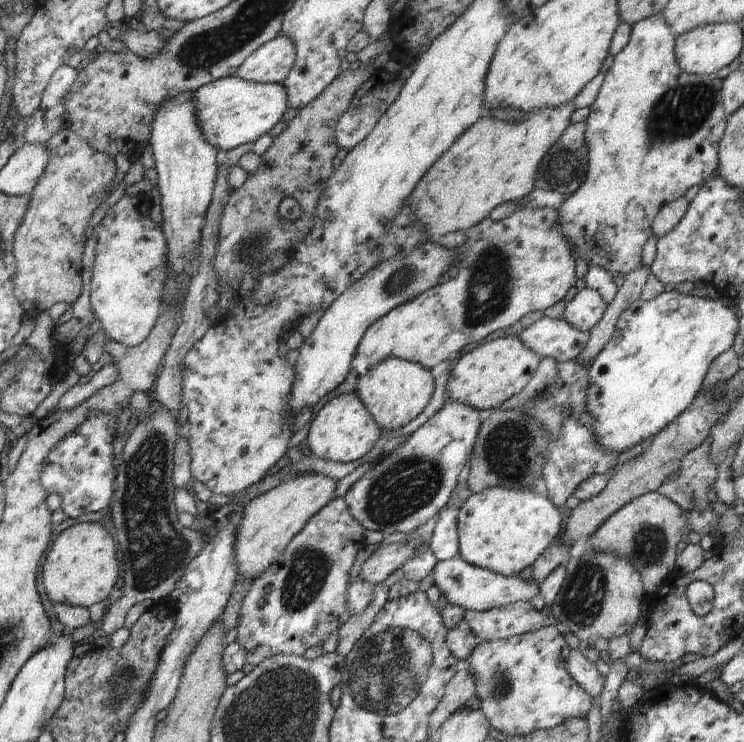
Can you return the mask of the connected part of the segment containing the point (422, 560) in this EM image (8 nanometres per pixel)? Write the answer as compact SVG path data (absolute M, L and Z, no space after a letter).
M421 544L419 553L408 560L408 562L394 571L384 582L383 585L389 590L391 586L398 584L398 582L406 579L419 583L422 578L426 578L434 566L436 566L437 558L432 554L429 544Z

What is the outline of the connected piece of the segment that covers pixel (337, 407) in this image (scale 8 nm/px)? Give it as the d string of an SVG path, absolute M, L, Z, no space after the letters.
M356 393L341 394L326 403L316 414L315 419L312 419L307 445L313 456L324 460L354 462L374 448L381 432L382 429L373 420Z

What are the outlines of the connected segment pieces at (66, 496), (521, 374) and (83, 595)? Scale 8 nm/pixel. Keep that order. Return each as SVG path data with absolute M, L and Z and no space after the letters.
M91 411L84 421L75 431L68 434L48 453L43 460L43 471L40 478L42 486L47 494L56 492L62 496L62 506L67 518L78 518L87 512L98 512L102 508L111 504L111 498L114 494L115 469L112 465L112 441L116 438L118 425L117 418L109 417L107 414Z
M500 337L462 354L447 380L450 401L464 403L474 410L488 413L515 397L532 380L539 356L526 348L518 337Z
M79 523L63 530L54 540L46 554L47 563L42 566L43 585L48 598L54 604L67 604L73 607L88 607L105 598L113 597L119 584L117 579L121 575L121 558L118 553L115 537L110 527L100 523Z

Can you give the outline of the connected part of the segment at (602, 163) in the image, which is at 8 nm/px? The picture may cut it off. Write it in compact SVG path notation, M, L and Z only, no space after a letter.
M663 12L652 15L647 19L638 21L631 26L629 43L619 52L613 60L611 69L606 74L597 99L589 108L589 115L585 120L587 129L585 141L587 142L588 170L586 180L568 196L566 195L563 204L557 209L557 229L568 243L572 258L586 261L590 267L599 266L607 270L613 277L621 275L626 278L633 270L641 266L642 246L648 242L653 233L651 229L655 216L664 205L674 202L677 198L683 197L688 189L693 186L702 186L717 174L719 165L720 141L727 127L726 111L723 109L722 85L723 78L714 75L689 75L679 66L674 54L674 43L676 35L672 32L671 26L663 19Z

